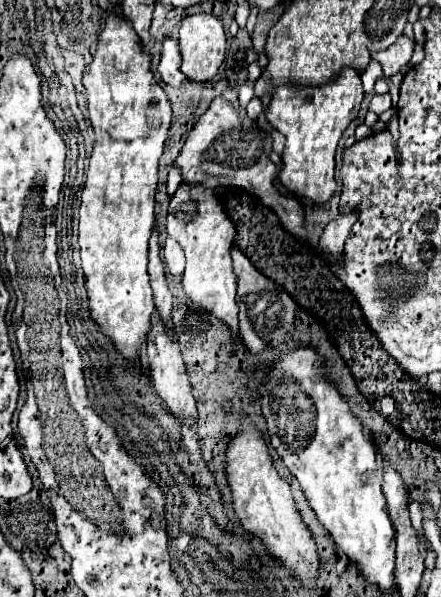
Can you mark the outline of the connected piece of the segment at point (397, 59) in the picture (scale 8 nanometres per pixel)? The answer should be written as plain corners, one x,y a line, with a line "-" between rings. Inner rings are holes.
400,35
398,41
394,45
390,45
388,49
374,51
372,59
376,59
382,65
386,77
392,77
394,73
398,73
410,61
412,51
414,51
414,39

